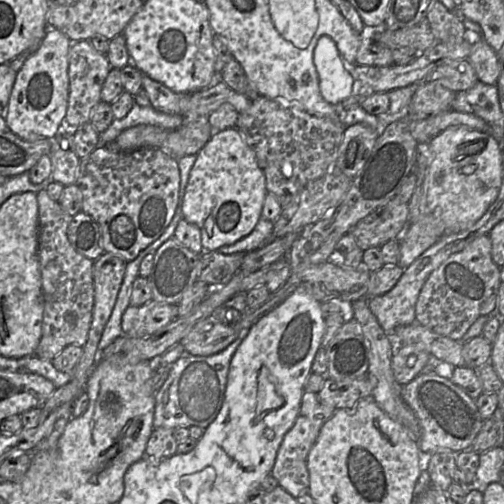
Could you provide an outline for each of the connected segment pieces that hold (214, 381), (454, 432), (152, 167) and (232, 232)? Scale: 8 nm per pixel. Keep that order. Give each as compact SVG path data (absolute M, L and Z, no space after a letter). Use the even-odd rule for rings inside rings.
M248 329L241 330L235 341L224 350L210 356L185 354L180 343L160 356L163 365L171 366L166 381L154 395L154 428L176 429L198 426L205 429L214 421L224 400L231 359L247 334Z
M440 362L433 371L423 371L402 387L402 397L416 415L421 435L418 445L423 455L447 450L458 453L471 448L484 420L475 400L450 379L454 366Z
M97 147L80 160L75 182L82 195L81 212L90 216L100 228L103 251L121 258L126 263L134 260L167 228L177 207L179 184L178 159L161 148L121 152Z
M236 128L213 132L204 147L196 154L195 163L191 168L182 202L183 219L200 229L204 251L216 251L220 247L232 245L252 232L261 218L266 194L263 170L259 167L255 152L241 133Z

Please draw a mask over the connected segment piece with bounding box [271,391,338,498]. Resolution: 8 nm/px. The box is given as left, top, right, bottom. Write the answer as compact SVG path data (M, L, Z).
M304 391L299 414L292 428L285 434L278 449L271 475L278 481L278 486L286 490L294 498L298 498L309 488L309 472L307 458L324 423L338 409L333 409L320 402L317 393Z

